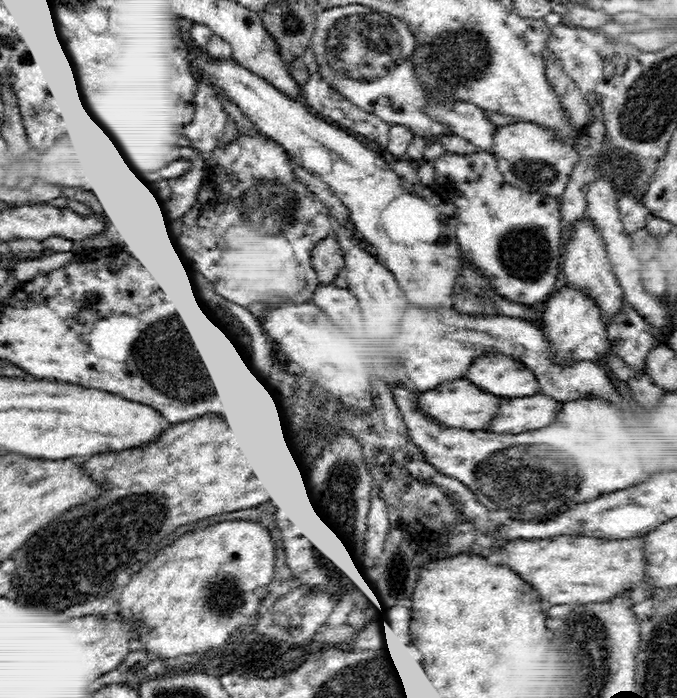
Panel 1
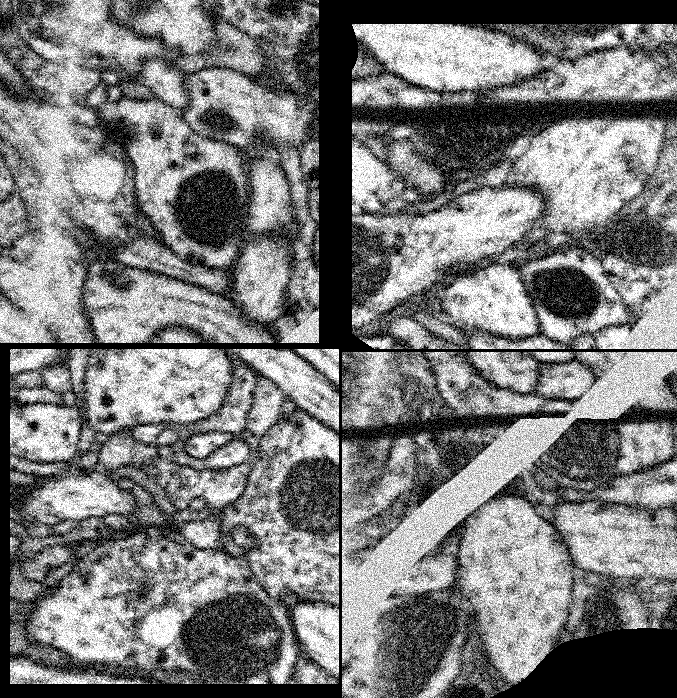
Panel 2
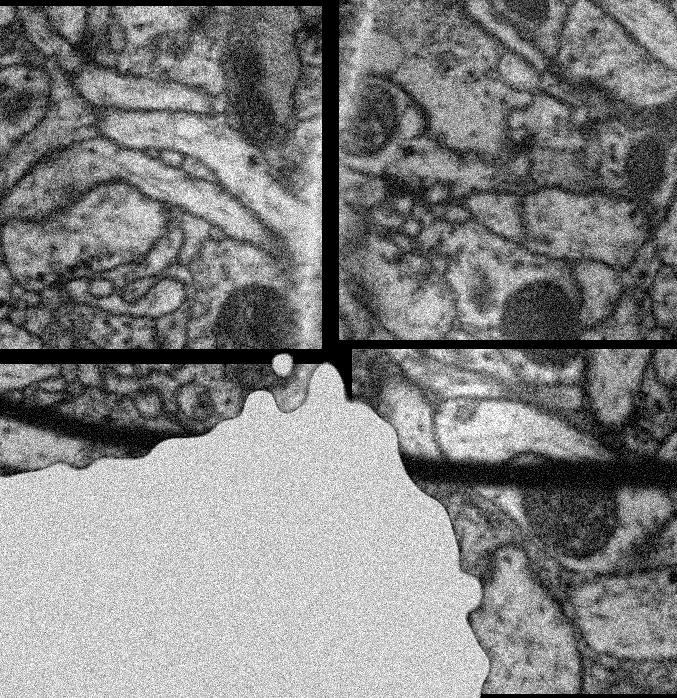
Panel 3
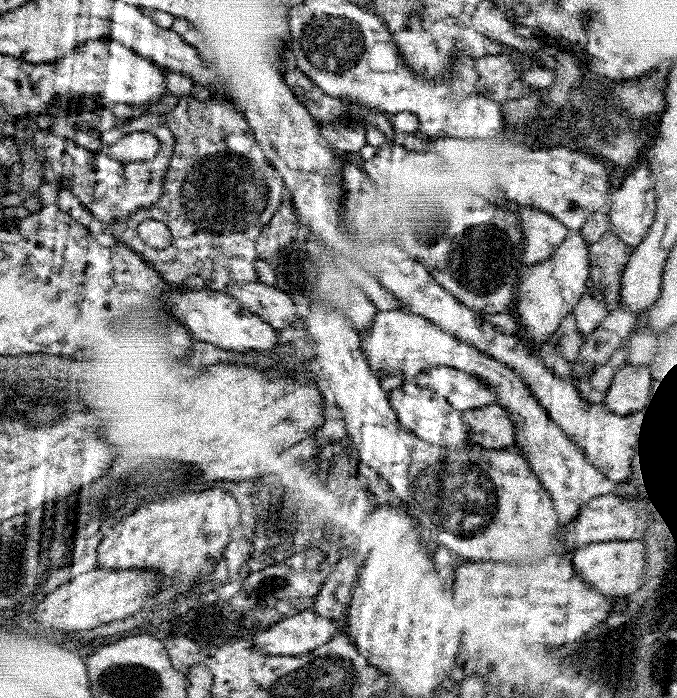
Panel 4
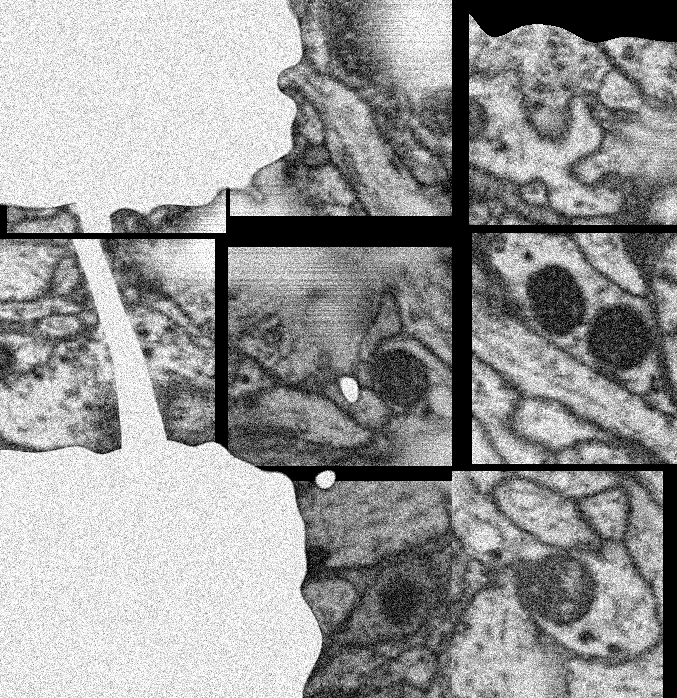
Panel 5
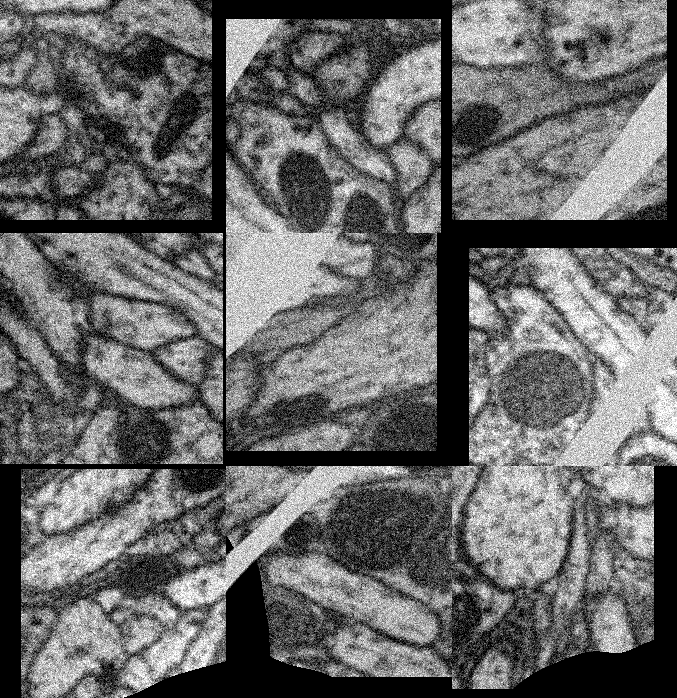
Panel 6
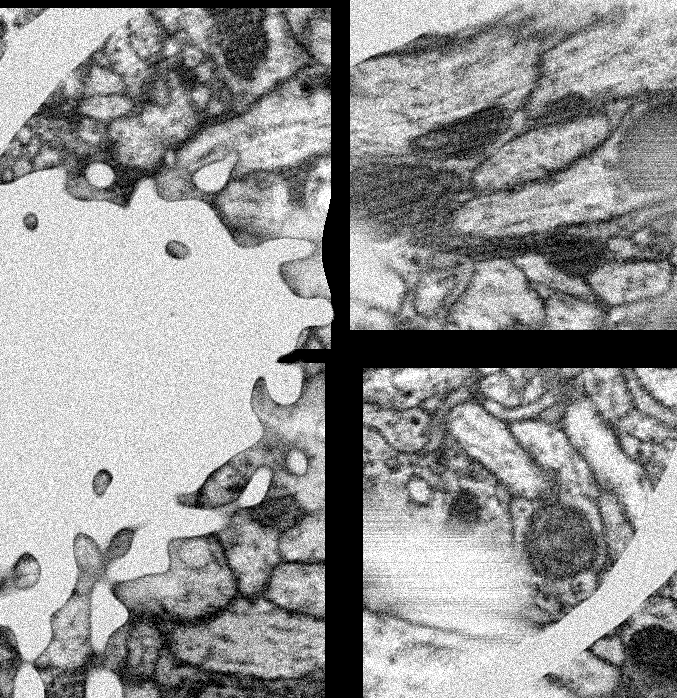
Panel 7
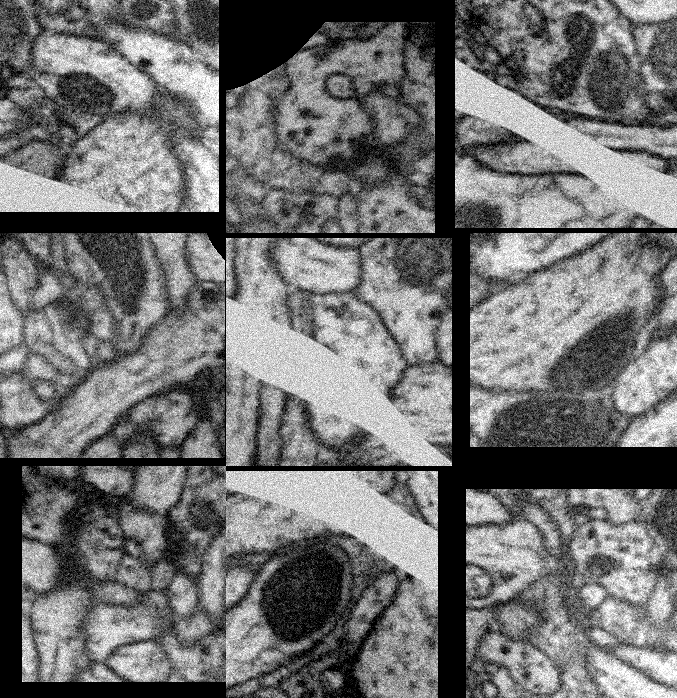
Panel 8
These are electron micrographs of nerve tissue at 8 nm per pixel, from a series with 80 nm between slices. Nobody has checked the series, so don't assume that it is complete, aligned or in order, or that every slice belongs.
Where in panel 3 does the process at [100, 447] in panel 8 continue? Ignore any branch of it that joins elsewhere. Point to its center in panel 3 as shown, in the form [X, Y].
[600, 287]

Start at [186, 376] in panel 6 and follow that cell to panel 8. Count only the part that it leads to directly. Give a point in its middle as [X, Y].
[147, 664]

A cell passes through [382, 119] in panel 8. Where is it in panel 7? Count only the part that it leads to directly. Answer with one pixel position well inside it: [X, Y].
[103, 82]

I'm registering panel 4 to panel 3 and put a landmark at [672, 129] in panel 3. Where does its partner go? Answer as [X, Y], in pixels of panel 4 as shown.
[639, 99]

